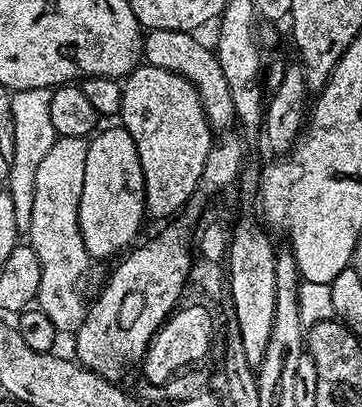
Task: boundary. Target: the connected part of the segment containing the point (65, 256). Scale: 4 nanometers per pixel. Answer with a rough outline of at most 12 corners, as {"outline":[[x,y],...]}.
{"outline":[[87,138],[42,157],[26,241],[37,309],[67,336],[89,305],[79,223]]}

